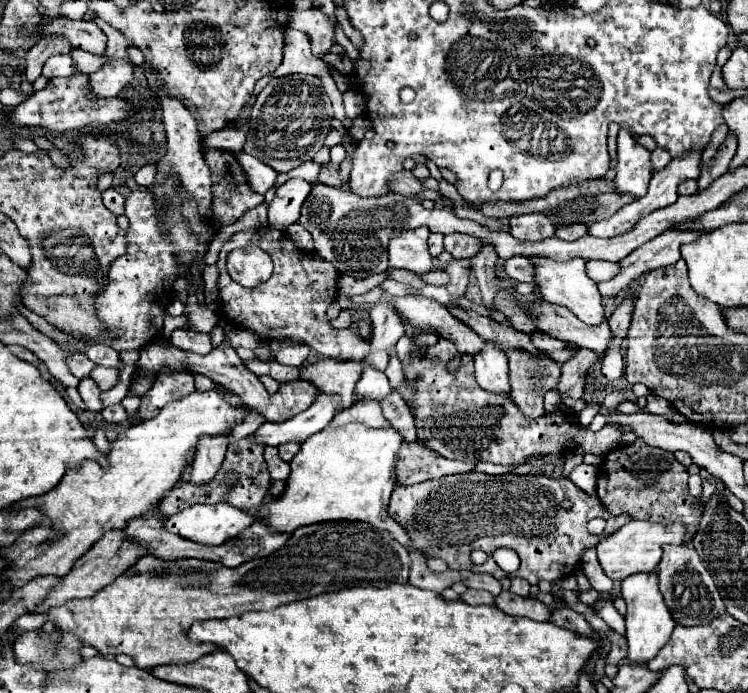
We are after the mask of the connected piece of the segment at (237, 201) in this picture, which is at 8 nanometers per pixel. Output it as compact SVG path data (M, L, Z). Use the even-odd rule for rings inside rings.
M205 149L205 163L211 169L213 219L217 223L229 225L261 203L261 195L251 189L235 153Z

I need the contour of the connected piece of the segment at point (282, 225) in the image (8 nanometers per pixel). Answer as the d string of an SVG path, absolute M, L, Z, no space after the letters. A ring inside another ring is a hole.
M289 179L279 185L275 199L269 205L269 225L273 229L287 231L287 227L299 219L299 209L309 193L311 183L305 179Z

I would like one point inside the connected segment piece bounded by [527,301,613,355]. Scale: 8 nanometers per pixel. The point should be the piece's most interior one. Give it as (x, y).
(559, 322)

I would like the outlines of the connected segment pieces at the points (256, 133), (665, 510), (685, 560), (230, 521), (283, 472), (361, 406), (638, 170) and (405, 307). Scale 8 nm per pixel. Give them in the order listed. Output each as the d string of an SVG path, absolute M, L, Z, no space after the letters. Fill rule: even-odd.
M313 75L275 77L257 95L243 151L255 155L257 159L271 165L279 173L295 169L301 163L311 161L313 155L323 147L325 135L331 131L331 119L333 119L331 101L317 77Z
M635 441L631 445L619 445L609 451L599 467L597 479L597 497L603 507L613 513L629 513L633 519L641 521L683 521L693 535L699 527L699 501L687 493L689 473L685 465L681 465L673 453L663 449L655 449L651 445L643 445L643 441Z
M665 545L663 559L657 567L657 577L659 577L659 591L677 625L683 627L707 625L713 619L727 615L725 603L693 545Z
M227 503L215 505L191 505L177 515L167 519L167 531L177 533L185 539L203 545L223 545L229 539L237 537L243 529L247 529L253 521L243 509L237 509Z
M265 447L265 461L271 473L271 479L285 479L289 475L289 465L285 461L281 461L277 447Z
M359 401L357 404L353 404L338 413L331 421L331 425L343 425L343 423L351 423L351 421L363 421L369 427L385 425L385 417L383 417L381 405L377 401Z
M625 129L619 131L619 153L617 153L617 175L613 179L617 193L629 193L633 199L647 193L649 179L653 175L649 151L641 147L633 135Z
M407 293L401 297L389 297L389 303L411 327L425 331L433 329L441 337L457 343L459 353L475 355L483 347L483 339L479 339L473 329L455 319L445 305L437 303L431 297Z

